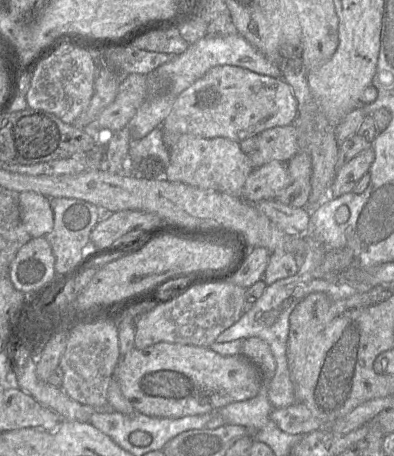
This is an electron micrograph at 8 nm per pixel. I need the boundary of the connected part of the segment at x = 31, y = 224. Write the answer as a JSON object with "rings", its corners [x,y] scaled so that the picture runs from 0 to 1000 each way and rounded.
{"rings":[[[84,419],[48,423],[53,482],[81,522],[112,520],[135,500],[127,436]]]}

